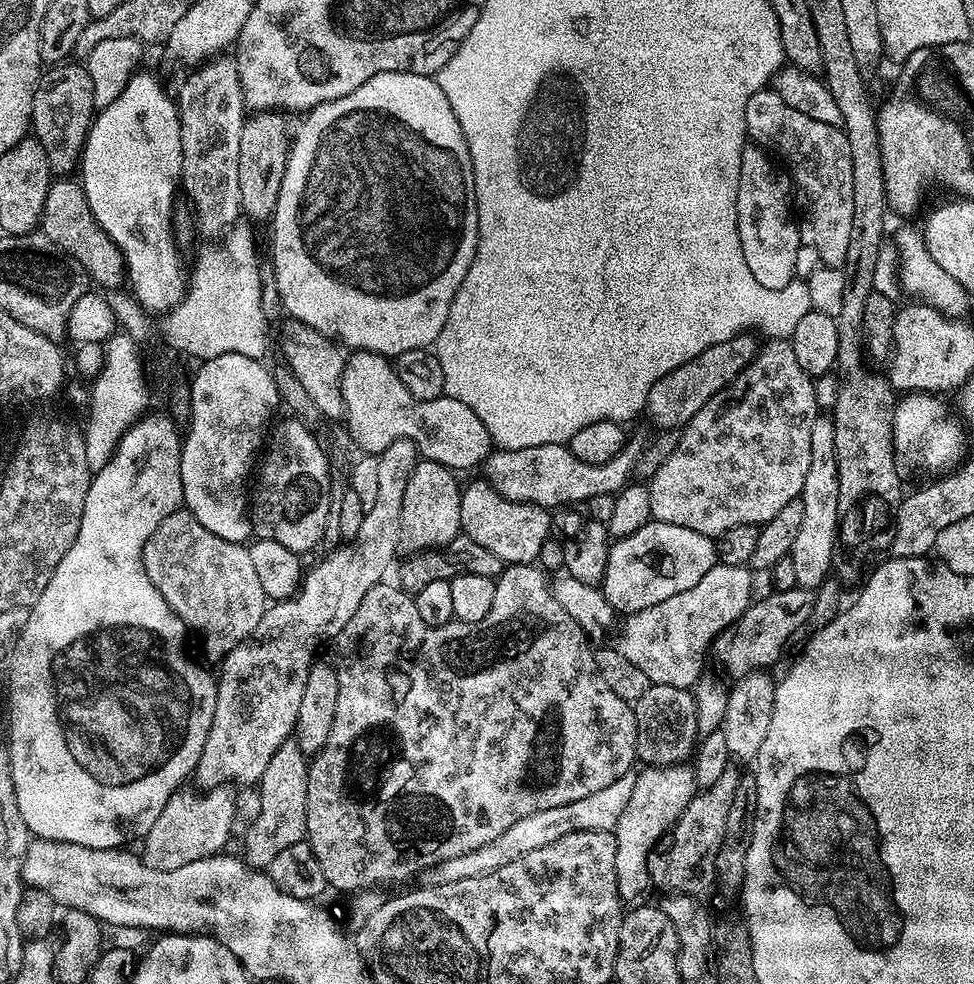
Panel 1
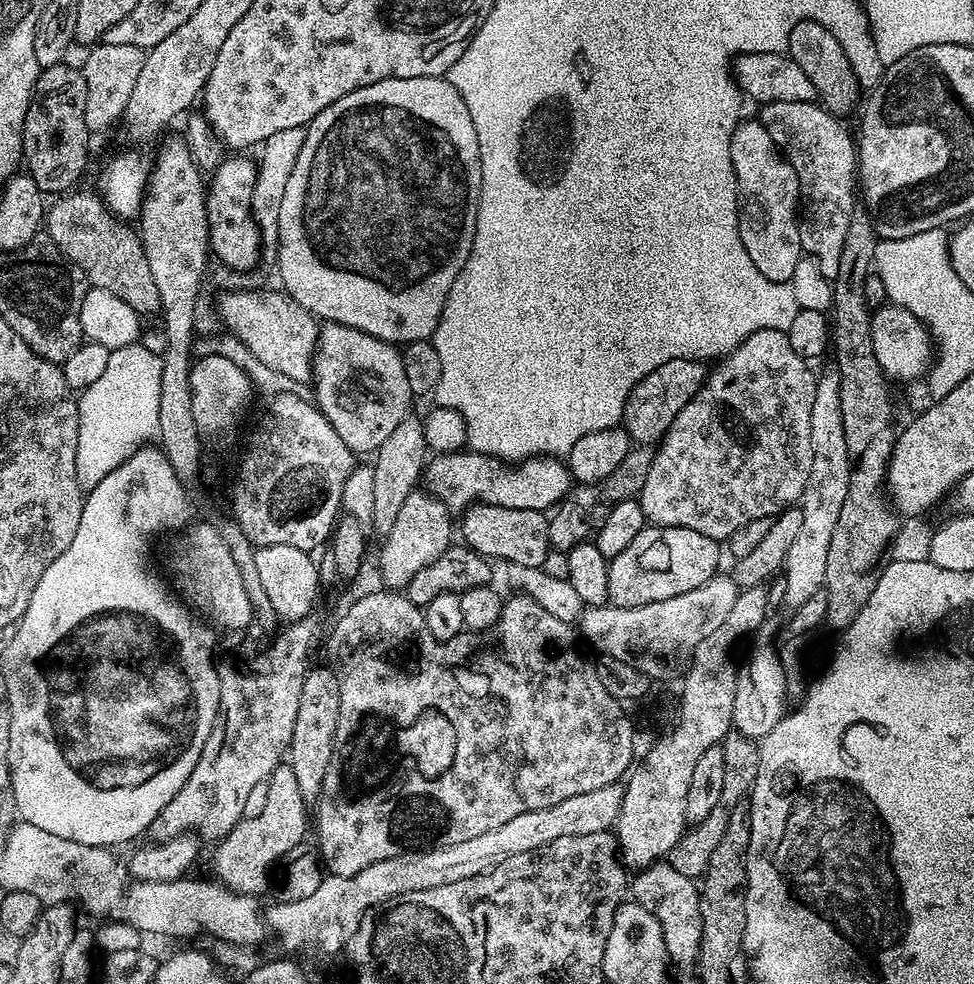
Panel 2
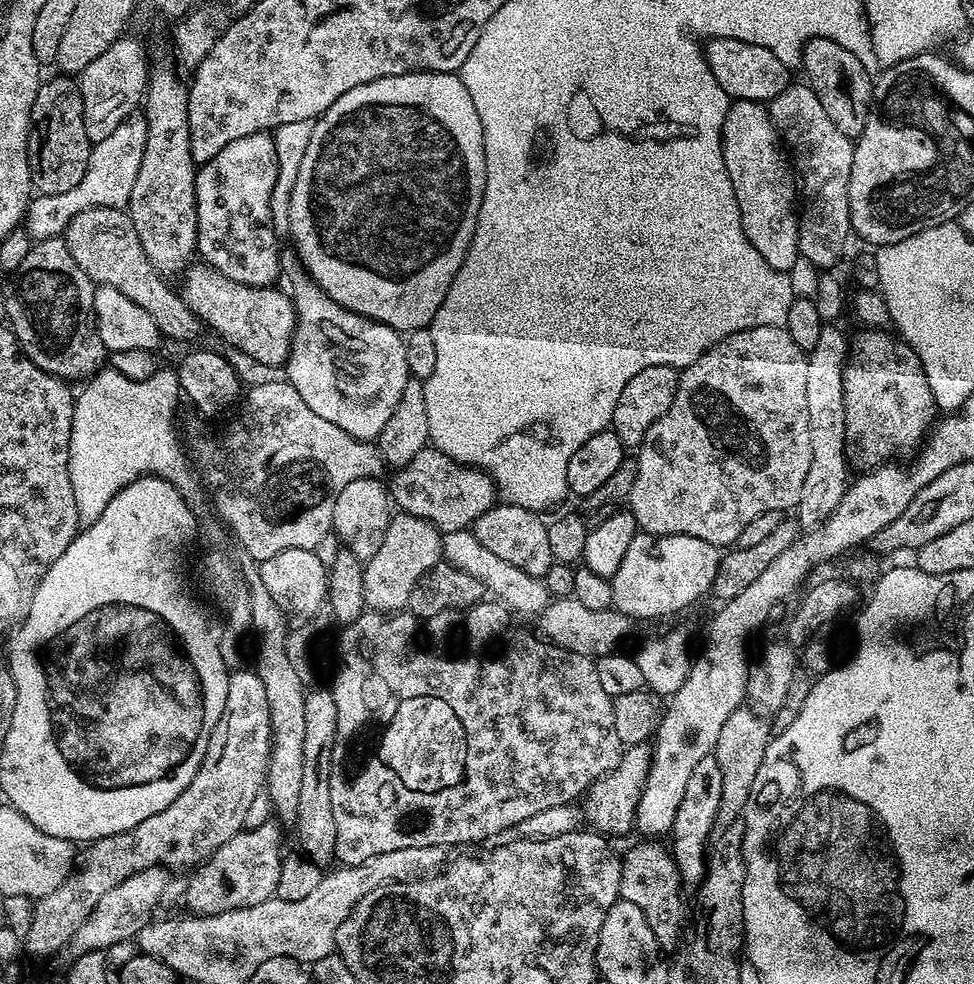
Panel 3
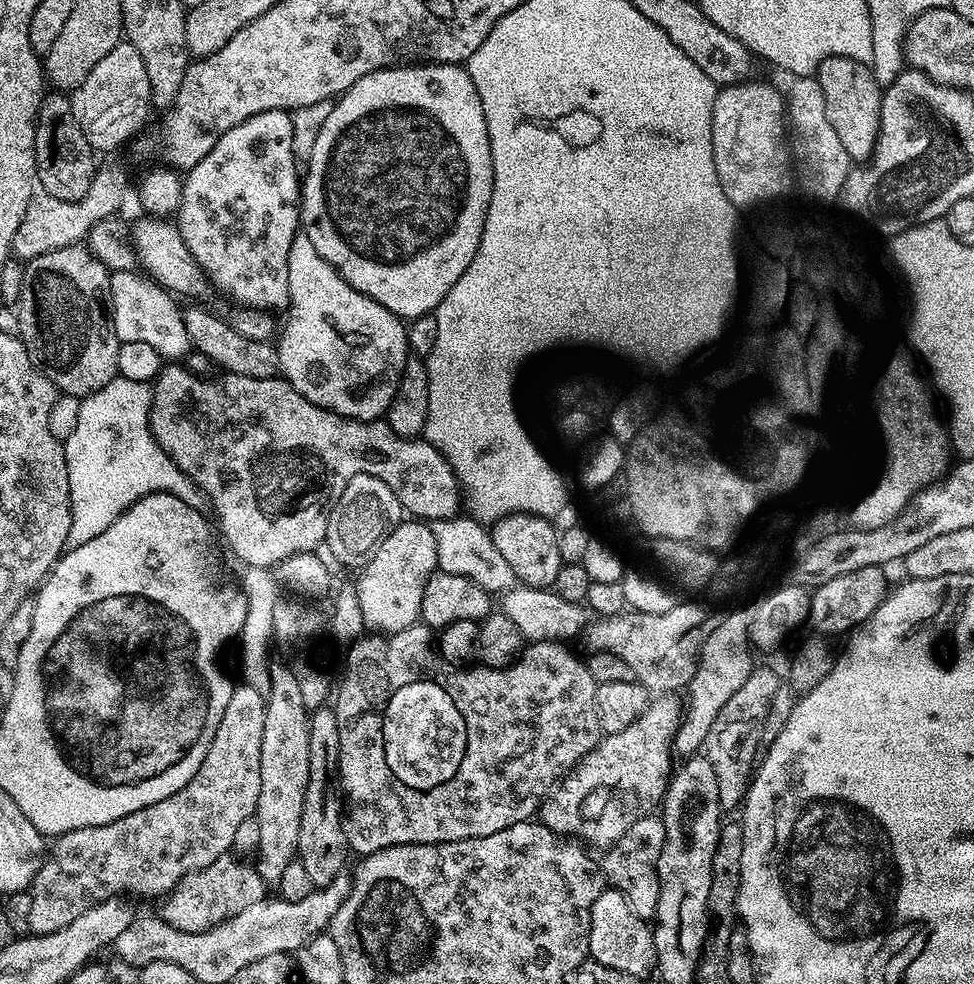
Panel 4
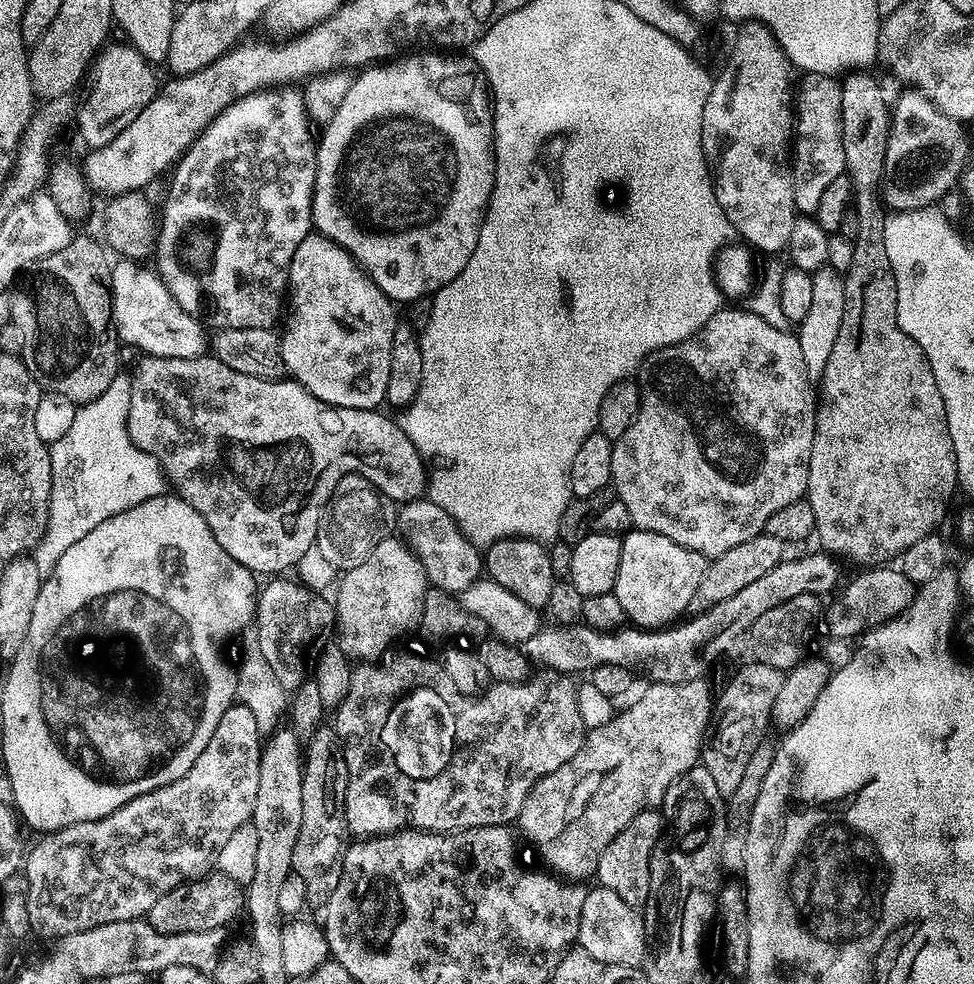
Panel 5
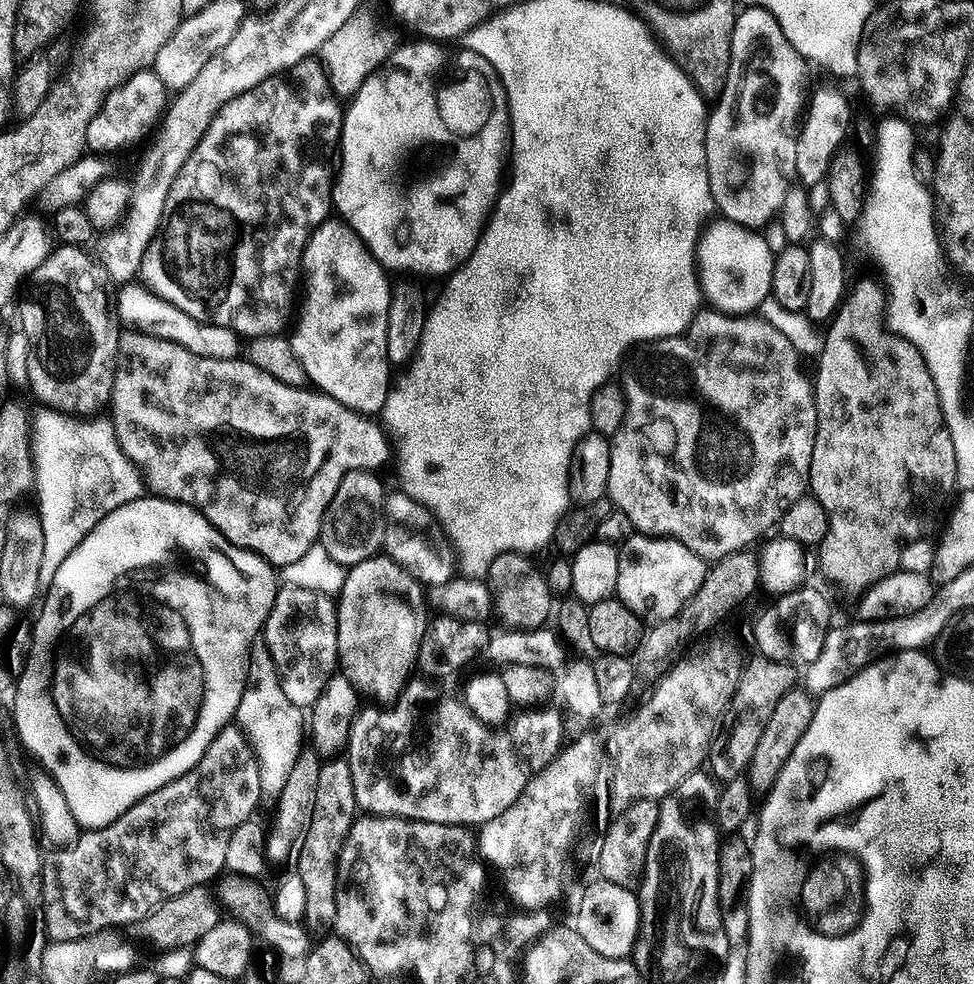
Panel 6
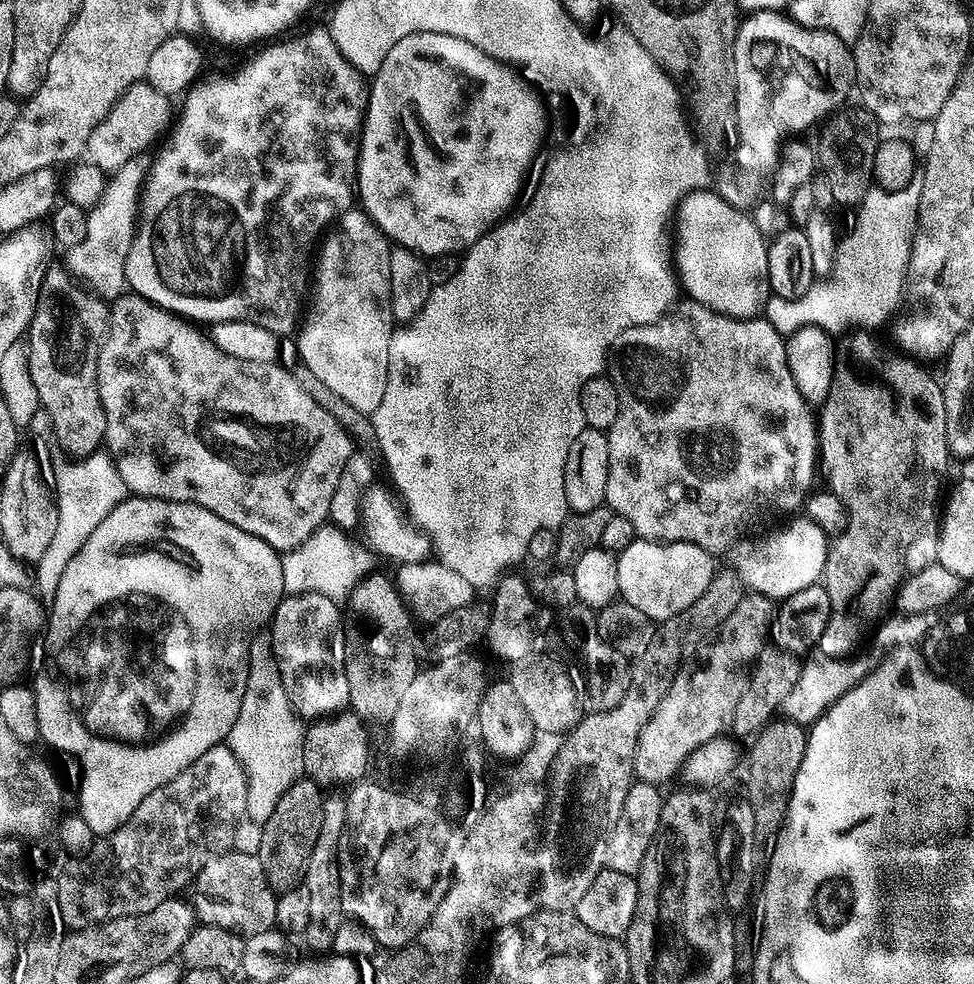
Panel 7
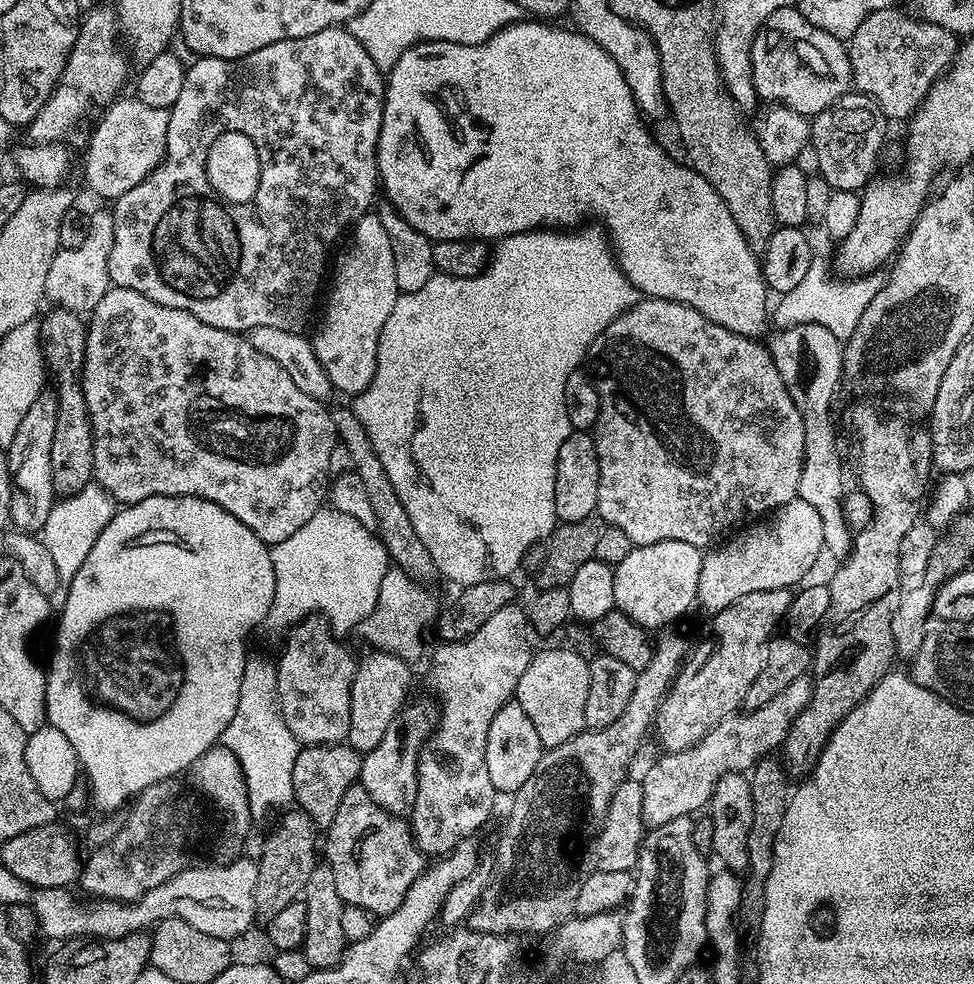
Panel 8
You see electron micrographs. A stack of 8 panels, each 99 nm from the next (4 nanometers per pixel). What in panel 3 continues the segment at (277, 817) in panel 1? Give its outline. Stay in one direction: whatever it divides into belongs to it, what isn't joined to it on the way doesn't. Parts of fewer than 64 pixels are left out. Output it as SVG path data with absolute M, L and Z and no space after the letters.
M275 822L257 829L242 830L209 856L203 864L191 869L192 877L184 888L184 900L198 916L213 916L239 908L258 906L276 896L284 836Z

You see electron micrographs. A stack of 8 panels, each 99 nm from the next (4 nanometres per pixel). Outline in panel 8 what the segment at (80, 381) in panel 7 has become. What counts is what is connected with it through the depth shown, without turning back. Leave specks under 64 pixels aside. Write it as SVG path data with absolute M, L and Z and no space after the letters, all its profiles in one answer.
M53 307L52 312L43 313L44 320L39 321L40 342L44 345L44 363L50 373L50 380L56 383L54 393L57 398L57 422L55 423L54 442L51 443L50 471L53 479L53 490L57 497L71 496L73 492L84 488L93 479L92 467L94 456L92 450L92 423L86 410L86 398L82 394L80 375L84 369L86 354L86 338L88 326L85 317L79 312L71 312L65 308Z

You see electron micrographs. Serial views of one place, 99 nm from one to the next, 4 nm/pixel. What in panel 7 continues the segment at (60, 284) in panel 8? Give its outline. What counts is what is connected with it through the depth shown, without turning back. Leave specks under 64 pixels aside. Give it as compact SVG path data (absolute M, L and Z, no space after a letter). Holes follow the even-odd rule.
M147 155L132 156L105 183L95 205L87 209L88 221L86 238L78 246L67 249L69 273L81 285L87 286L95 295L105 302L111 302L125 295L126 281L124 266L126 254L132 245L138 224L138 205L142 195L146 173L150 167ZM89 284L89 285L88 285Z

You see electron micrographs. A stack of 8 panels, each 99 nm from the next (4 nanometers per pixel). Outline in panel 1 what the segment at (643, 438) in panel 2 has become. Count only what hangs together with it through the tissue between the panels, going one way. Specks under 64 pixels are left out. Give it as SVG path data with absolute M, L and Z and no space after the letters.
M741 334L702 350L702 354L690 358L690 362L682 362L678 370L670 370L670 374L658 378L658 382L650 386L646 416L657 424L657 429L683 429L690 418L694 418L694 414L698 414L698 410L702 410L702 406L714 398L714 394L722 391L754 359L757 351L758 343L752 334Z

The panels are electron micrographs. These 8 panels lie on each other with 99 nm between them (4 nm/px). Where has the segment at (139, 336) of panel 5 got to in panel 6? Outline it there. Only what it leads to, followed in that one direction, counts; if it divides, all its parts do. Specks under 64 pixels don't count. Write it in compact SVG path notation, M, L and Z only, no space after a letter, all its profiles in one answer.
M128 282L117 296L114 296L114 312L117 317L125 320L125 325L135 326L141 332L149 332L152 336L161 336L164 340L178 342L180 346L186 346L199 356L206 358L218 358L219 360L234 360L241 355L241 337L231 328L223 324L202 324L200 321L190 318L178 306L162 299L157 292L150 291L140 282Z

